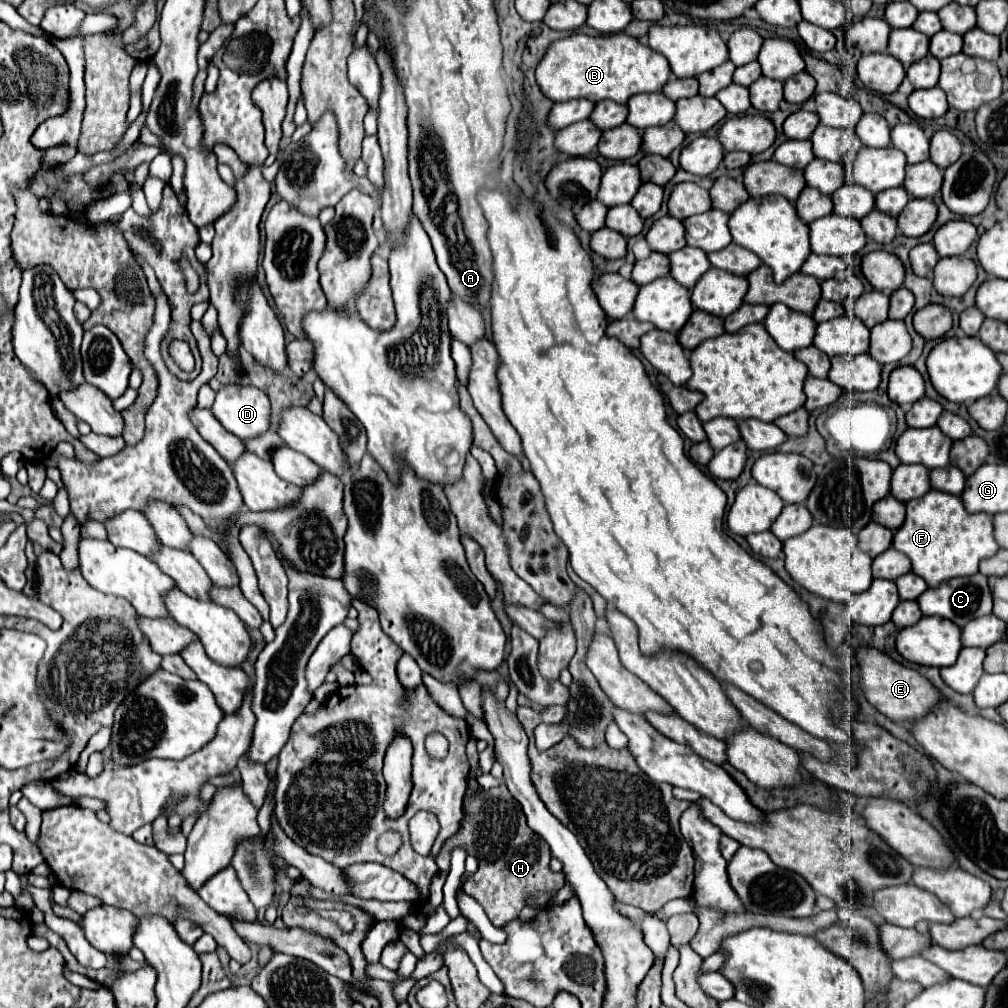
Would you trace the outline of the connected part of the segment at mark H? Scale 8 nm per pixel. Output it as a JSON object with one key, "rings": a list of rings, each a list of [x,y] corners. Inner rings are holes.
{"rings":[[[493,787],[489,791],[475,793],[467,813],[469,815],[463,817],[459,833],[447,839],[447,843],[459,843],[469,855],[481,857],[479,869],[465,883],[465,893],[485,909],[495,927],[502,928],[509,921],[517,919],[529,897],[539,893],[553,895],[563,887],[563,873],[555,873],[549,867],[549,845],[529,829],[525,815],[521,813],[521,805],[513,801],[505,787]]]}

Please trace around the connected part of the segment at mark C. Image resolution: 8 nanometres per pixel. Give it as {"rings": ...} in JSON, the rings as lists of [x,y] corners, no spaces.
{"rings":[[[975,573],[971,577],[957,577],[941,583],[937,589],[927,589],[919,599],[917,599],[923,615],[939,615],[943,619],[953,621],[959,627],[965,627],[971,619],[983,617],[991,613],[993,607],[993,597],[987,585],[987,577],[981,573]]]}

